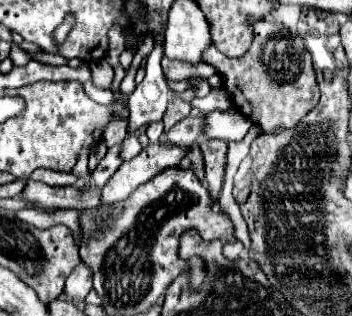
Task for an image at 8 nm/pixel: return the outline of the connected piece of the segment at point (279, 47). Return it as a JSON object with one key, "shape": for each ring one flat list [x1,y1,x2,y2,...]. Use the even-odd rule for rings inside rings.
{"shape":[[261,20,261,22,255,22,255,40,247,52,247,56,241,56,241,58,227,58,223,54,217,52,215,46,211,46,205,54,203,54,203,62,209,62,217,68,217,72,223,76,225,80,225,88,229,90,231,94,231,100,237,102,235,98,243,96,247,100,247,104,251,106,251,112,243,112,253,124,261,126,263,132,273,132,275,128,291,128,295,126,317,102,313,100,319,100,319,86,317,86,317,80,315,80,315,74,313,74,313,64,311,64,311,54,303,48,303,42,299,36,291,36,289,30,285,28,279,28,273,20],[235,88,239,88,239,96,235,96]]}

